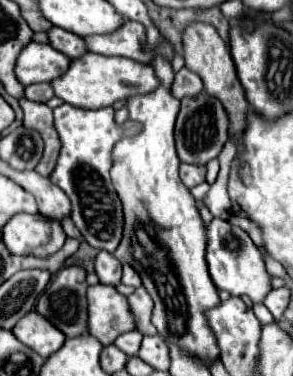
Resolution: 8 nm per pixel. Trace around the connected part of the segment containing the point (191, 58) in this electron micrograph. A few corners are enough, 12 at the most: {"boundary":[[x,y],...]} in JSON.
{"boundary":[[212,24],[182,32],[186,68],[224,102],[230,134],[246,126],[248,102],[226,42]]}

